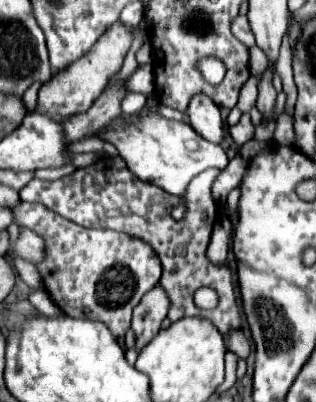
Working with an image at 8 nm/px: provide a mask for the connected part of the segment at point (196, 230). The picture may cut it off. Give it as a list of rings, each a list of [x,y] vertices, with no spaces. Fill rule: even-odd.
[[[120,156],[98,158],[96,164],[80,168],[74,174],[54,182],[34,178],[30,184],[26,184],[20,190],[20,198],[24,202],[42,204],[48,210],[56,212],[58,216],[84,228],[110,228],[130,234],[130,224],[132,224],[132,236],[140,240],[144,238],[162,260],[164,272],[160,284],[162,288],[168,290],[172,300],[172,308],[168,312],[170,322],[176,322],[186,316],[206,318],[220,330],[224,342],[228,344],[230,330],[242,330],[246,326],[246,320],[242,318],[242,310],[236,298],[236,280],[232,268],[228,264],[214,264],[206,256],[214,222],[218,216],[218,206],[216,200],[212,198],[212,184],[218,178],[218,174],[220,170],[210,168],[192,180],[192,184],[188,186],[188,214],[180,222],[176,222],[170,216],[170,208],[176,206],[176,200],[172,200],[172,196],[168,196],[162,188],[146,184],[138,176],[128,172]],[[200,286],[210,286],[218,292],[220,304],[216,310],[204,312],[194,306],[192,296]]]

